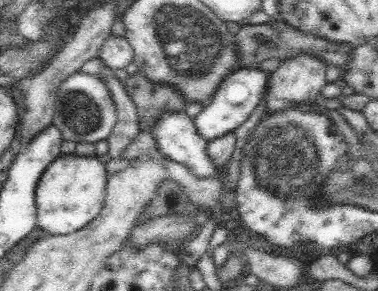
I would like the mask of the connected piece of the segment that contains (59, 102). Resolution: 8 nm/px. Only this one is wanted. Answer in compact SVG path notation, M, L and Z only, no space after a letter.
M81 69L72 73L70 77L66 77L62 85L58 87L52 124L62 132L63 140L72 140L76 143L84 141L92 144L102 139L106 140L116 125L116 119L118 119L116 104L102 78Z

